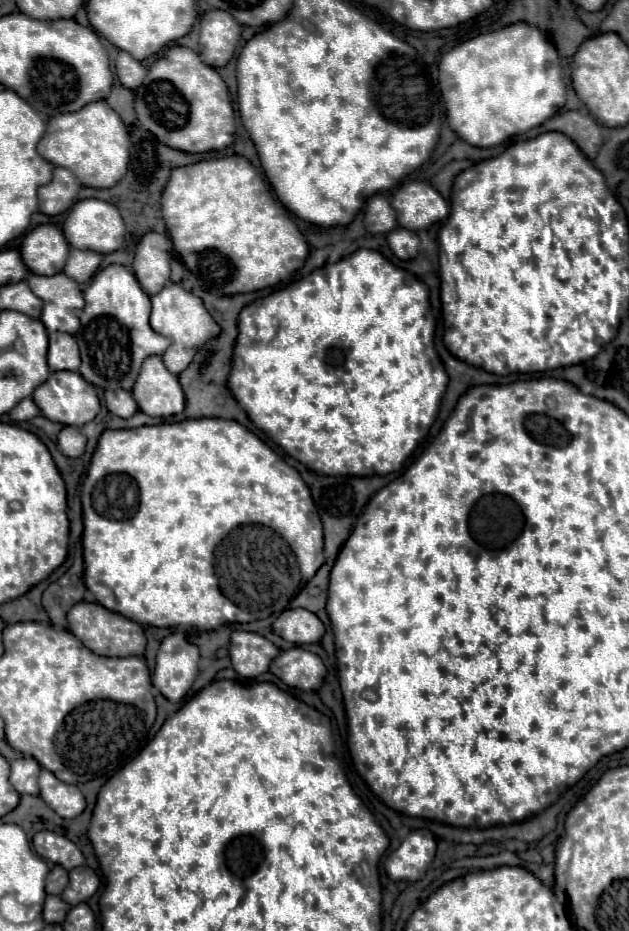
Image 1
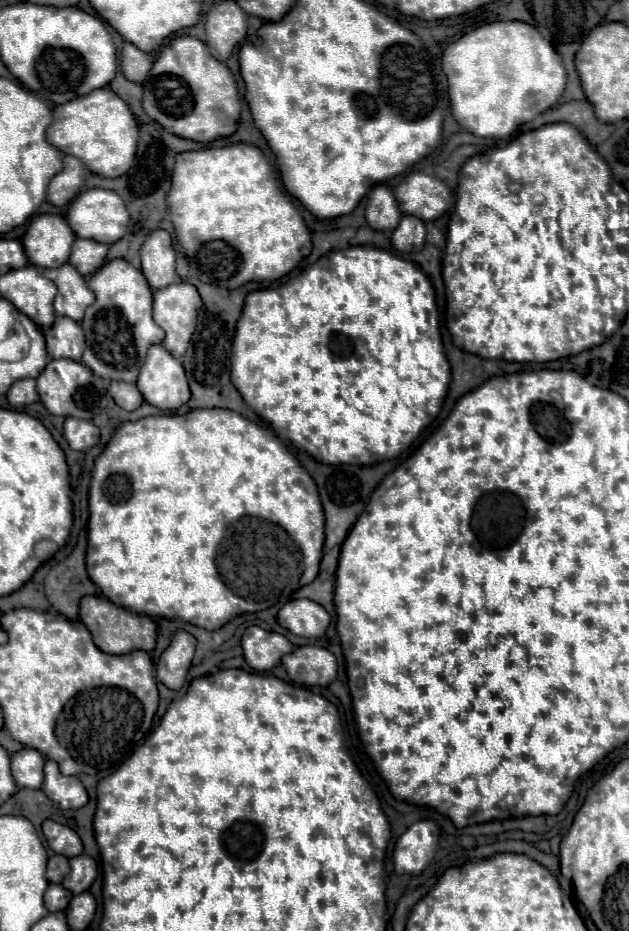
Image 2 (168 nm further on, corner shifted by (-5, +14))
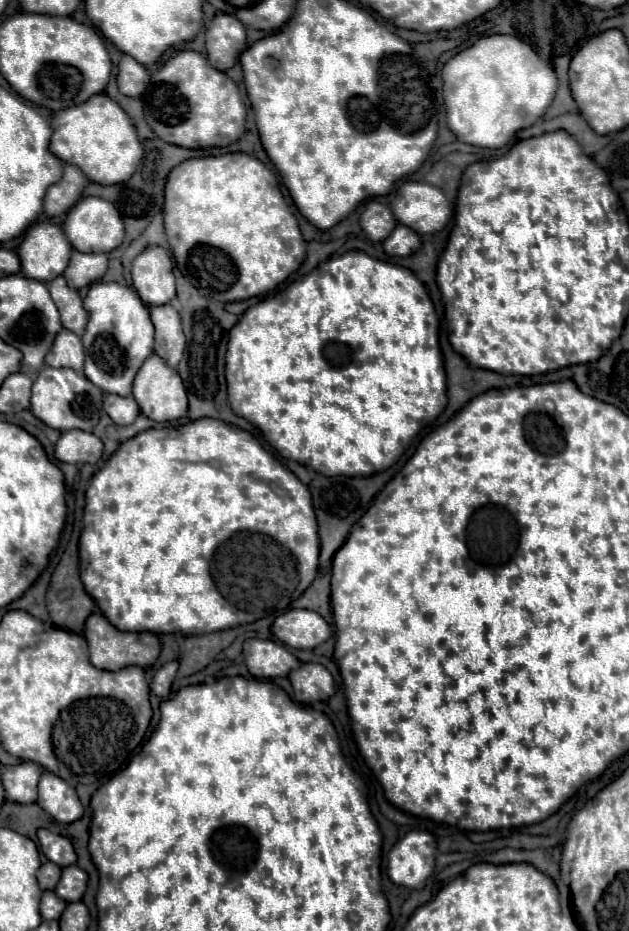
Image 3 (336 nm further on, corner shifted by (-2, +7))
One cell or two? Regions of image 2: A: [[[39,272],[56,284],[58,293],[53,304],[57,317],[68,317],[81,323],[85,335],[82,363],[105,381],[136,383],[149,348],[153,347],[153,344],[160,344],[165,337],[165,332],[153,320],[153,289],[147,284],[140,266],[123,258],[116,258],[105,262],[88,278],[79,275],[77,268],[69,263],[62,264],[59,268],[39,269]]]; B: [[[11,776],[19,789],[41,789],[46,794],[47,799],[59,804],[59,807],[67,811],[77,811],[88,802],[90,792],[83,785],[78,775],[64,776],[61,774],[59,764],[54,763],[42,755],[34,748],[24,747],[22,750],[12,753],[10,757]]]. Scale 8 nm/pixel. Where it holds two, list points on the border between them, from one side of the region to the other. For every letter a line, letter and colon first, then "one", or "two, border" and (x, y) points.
A: two, border (87, 278), (86, 285), (94, 295), (94, 300), (84, 311), (81, 322)
B: two, border (46, 758), (42, 769), (41, 788)

